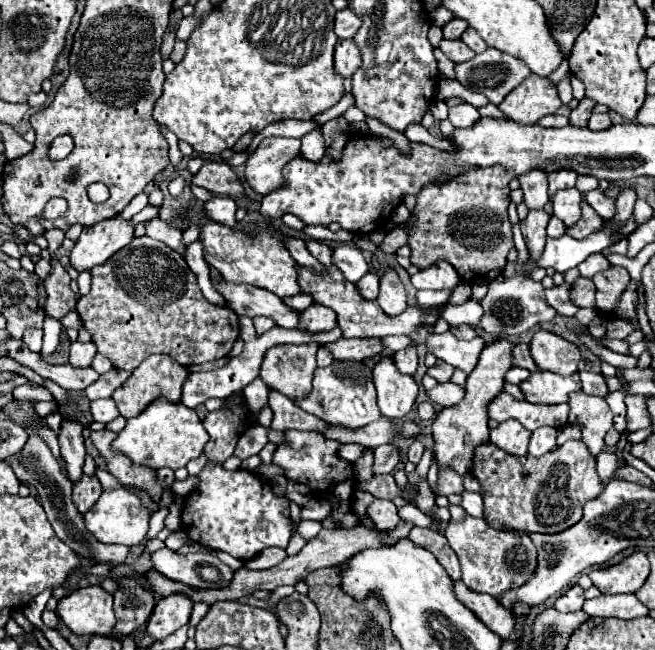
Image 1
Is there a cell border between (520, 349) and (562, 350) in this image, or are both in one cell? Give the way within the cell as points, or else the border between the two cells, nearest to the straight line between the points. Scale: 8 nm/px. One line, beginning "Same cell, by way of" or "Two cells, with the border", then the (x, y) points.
Two cells, with the border (529, 344), (531, 356), (533, 357), (533, 360), (536, 361), (537, 366), (540, 368), (540, 371)

